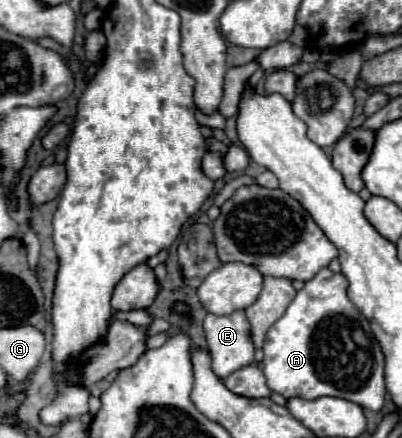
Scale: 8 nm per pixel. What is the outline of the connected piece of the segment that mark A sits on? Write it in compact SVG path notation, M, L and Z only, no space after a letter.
M329 268L319 270L305 286L297 292L295 300L289 304L285 314L269 328L263 346L263 372L267 378L267 386L285 396L285 398L319 398L319 396L337 396L351 400L367 410L381 410L385 398L385 358L377 338L371 332L367 318L353 306L347 296L347 278L339 272L331 272Z

